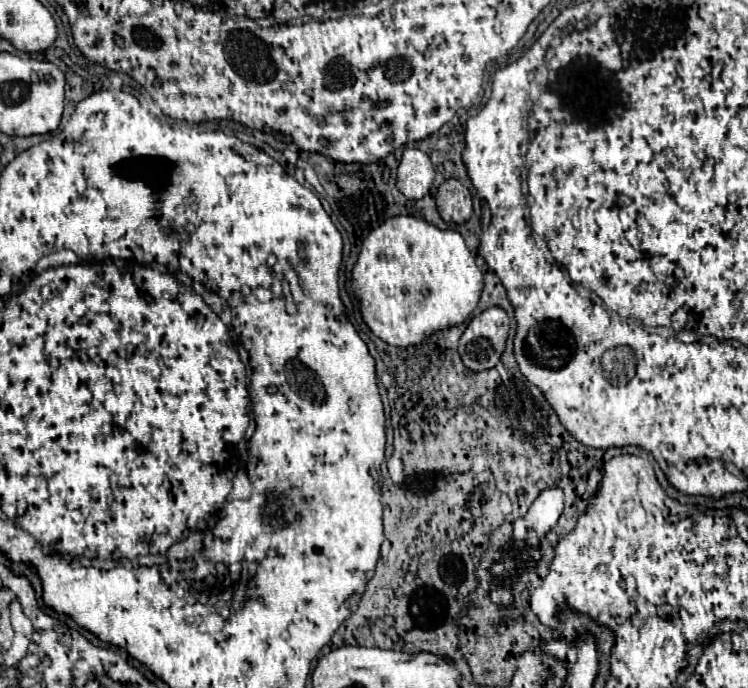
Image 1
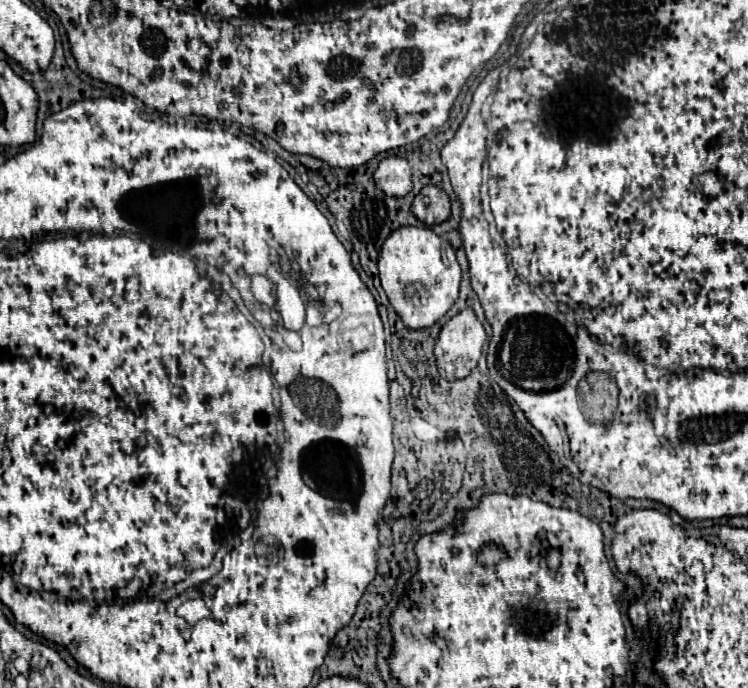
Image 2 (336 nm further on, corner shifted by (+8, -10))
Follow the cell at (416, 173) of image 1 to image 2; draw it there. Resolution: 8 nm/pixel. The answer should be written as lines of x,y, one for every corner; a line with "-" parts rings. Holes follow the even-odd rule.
400,156
384,158
374,172
374,182
386,196
406,196
412,190
412,170
408,160

